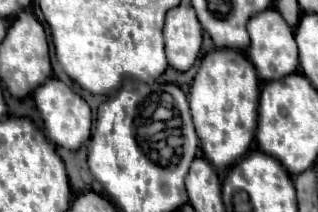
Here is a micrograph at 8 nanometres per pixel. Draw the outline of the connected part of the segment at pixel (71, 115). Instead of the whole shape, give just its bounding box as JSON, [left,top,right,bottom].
[34,78,92,150]

